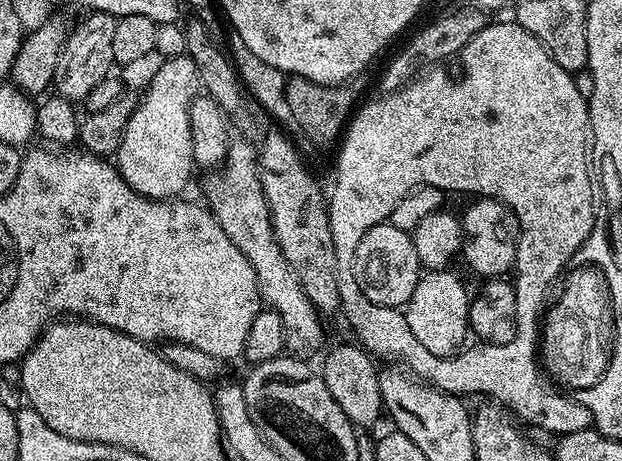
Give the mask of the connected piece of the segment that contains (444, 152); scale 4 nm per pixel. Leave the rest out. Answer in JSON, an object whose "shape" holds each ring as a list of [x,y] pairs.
{"shape":[[[511,20],[508,21],[502,22],[501,25],[485,24],[484,29],[478,31],[478,35],[474,35],[474,39],[470,39],[470,43],[466,43],[466,47],[458,54],[458,62],[460,61],[461,67],[464,68],[460,73],[460,77],[451,77],[448,73],[436,73],[440,71],[428,71],[419,79],[396,92],[380,95],[377,101],[368,101],[365,105],[363,102],[353,112],[342,134],[342,140],[338,145],[340,154],[336,157],[336,186],[333,187],[332,193],[330,189],[330,196],[326,201],[328,206],[328,222],[330,223],[330,235],[334,239],[334,259],[338,259],[340,309],[342,310],[342,314],[344,313],[345,319],[348,320],[349,327],[356,332],[357,338],[355,340],[373,358],[401,357],[402,360],[409,361],[412,364],[413,370],[411,369],[411,372],[417,378],[423,379],[427,384],[432,385],[436,389],[441,389],[443,393],[455,393],[457,395],[465,395],[464,393],[485,393],[488,396],[485,398],[495,399],[503,408],[515,414],[521,422],[529,421],[530,424],[537,425],[538,428],[545,429],[548,433],[563,435],[565,433],[593,428],[592,413],[575,396],[569,395],[567,392],[557,388],[542,372],[541,366],[538,364],[538,317],[536,321],[536,312],[539,311],[540,305],[534,298],[528,296],[523,298],[523,309],[519,316],[519,340],[516,340],[514,347],[510,345],[503,347],[503,349],[490,349],[490,351],[484,351],[478,359],[464,359],[466,363],[464,361],[462,363],[448,363],[448,361],[433,360],[432,355],[426,354],[425,351],[418,351],[416,345],[412,345],[412,341],[410,341],[409,332],[406,331],[404,321],[396,316],[393,308],[390,311],[384,311],[384,306],[372,307],[372,302],[363,293],[361,283],[356,280],[356,275],[351,269],[351,263],[354,260],[353,245],[356,245],[356,241],[359,241],[360,234],[362,234],[364,229],[368,228],[368,226],[387,222],[391,212],[394,211],[395,205],[411,193],[412,190],[420,186],[438,188],[448,195],[451,195],[451,193],[476,193],[472,195],[475,195],[477,198],[492,198],[507,206],[515,218],[515,224],[518,226],[514,273],[515,275],[517,273],[520,277],[540,277],[542,284],[550,284],[560,272],[559,277],[569,268],[570,263],[568,263],[568,260],[587,243],[588,236],[591,235],[592,228],[596,225],[597,201],[597,198],[594,196],[594,169],[590,164],[590,158],[592,157],[592,128],[590,127],[590,115],[588,114],[588,97],[585,94],[580,94],[580,89],[576,86],[577,78],[573,74],[567,73],[562,67],[558,67],[558,63],[554,63],[554,59],[548,54],[548,50],[545,49],[542,42],[534,39],[534,35],[530,35],[520,25],[513,23]]]}

